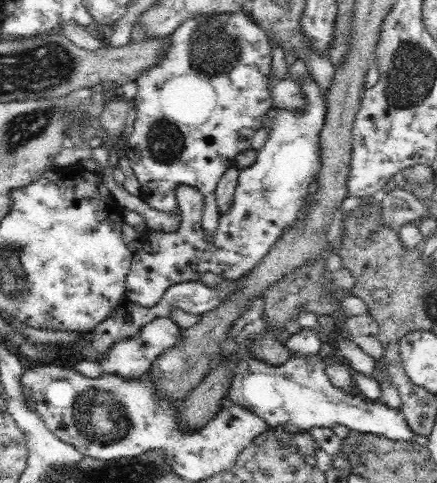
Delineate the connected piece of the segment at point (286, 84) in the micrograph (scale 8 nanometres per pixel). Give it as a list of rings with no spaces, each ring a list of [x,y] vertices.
[[[272,74],[269,90],[271,90],[273,106],[276,108],[301,111],[307,105],[301,85],[290,76],[280,78]]]

